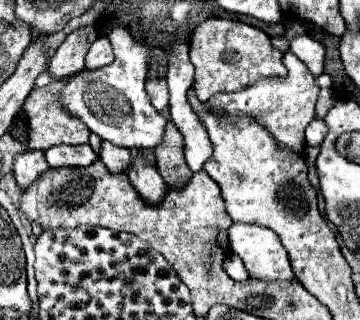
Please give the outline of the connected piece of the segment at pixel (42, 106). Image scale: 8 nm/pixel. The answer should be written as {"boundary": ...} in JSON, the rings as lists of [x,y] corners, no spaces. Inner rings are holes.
{"boundary":[[[55,80],[45,88],[35,88],[23,104],[23,110],[29,118],[29,150],[49,150],[55,144],[83,145],[88,142],[79,142],[79,140],[89,141],[91,134],[89,128],[77,118],[71,118],[69,112],[57,102],[57,94],[63,88],[61,84],[63,84],[61,80]]]}

